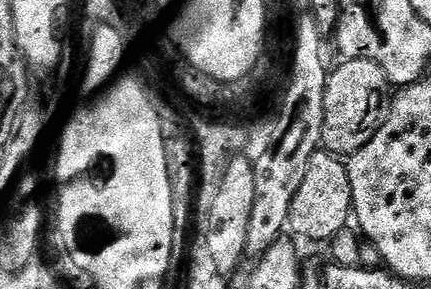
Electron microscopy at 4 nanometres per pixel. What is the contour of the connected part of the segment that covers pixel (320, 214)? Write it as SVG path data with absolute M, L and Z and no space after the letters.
M319 148L312 156L304 182L292 200L289 229L294 229L302 238L326 244L351 225L353 213L352 180L348 176L346 162L338 155Z

